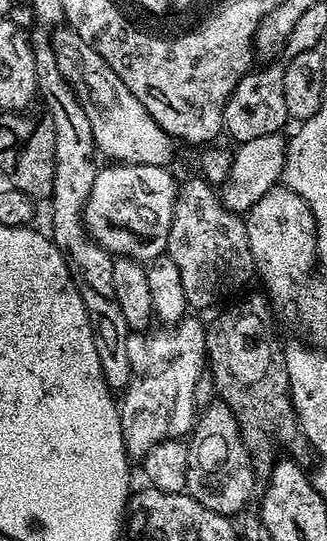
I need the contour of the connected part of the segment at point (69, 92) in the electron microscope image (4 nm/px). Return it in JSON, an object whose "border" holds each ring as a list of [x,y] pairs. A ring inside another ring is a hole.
{"border":[[[32,33],[30,40],[32,42],[32,54],[34,55],[34,63],[36,64],[36,88],[38,90],[39,100],[44,100],[43,108],[50,115],[50,119],[54,123],[54,135],[56,136],[56,166],[54,167],[54,187],[52,188],[52,195],[50,198],[50,204],[52,204],[52,233],[50,232],[50,240],[53,245],[59,249],[61,255],[64,257],[64,264],[66,266],[67,276],[70,278],[72,284],[74,285],[76,282],[80,281],[80,277],[84,277],[84,285],[88,285],[88,289],[96,290],[96,293],[100,294],[100,297],[104,297],[104,301],[108,301],[110,299],[116,299],[116,292],[114,291],[114,267],[112,266],[112,262],[114,260],[113,254],[107,253],[107,251],[96,244],[95,241],[92,240],[88,235],[88,230],[84,228],[84,204],[86,203],[86,199],[90,193],[90,187],[94,183],[94,175],[96,174],[96,170],[98,168],[98,162],[96,162],[96,157],[98,158],[98,150],[96,147],[96,140],[92,137],[92,132],[90,131],[90,121],[86,119],[86,113],[82,111],[82,107],[80,106],[80,100],[76,98],[76,92],[72,89],[72,84],[64,78],[62,75],[62,71],[58,71],[58,63],[56,62],[56,51],[53,45],[53,42],[50,40],[48,42],[48,37],[44,33]]]}

